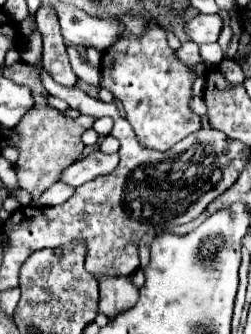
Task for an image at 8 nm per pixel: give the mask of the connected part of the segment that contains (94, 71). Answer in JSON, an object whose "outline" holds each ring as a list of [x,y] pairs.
{"outline":[[[68,45],[68,57],[70,57],[70,65],[72,65],[74,73],[76,73],[80,79],[84,79],[84,81],[90,83],[90,85],[100,87],[100,69],[98,69],[98,67],[86,63],[72,45]]]}

